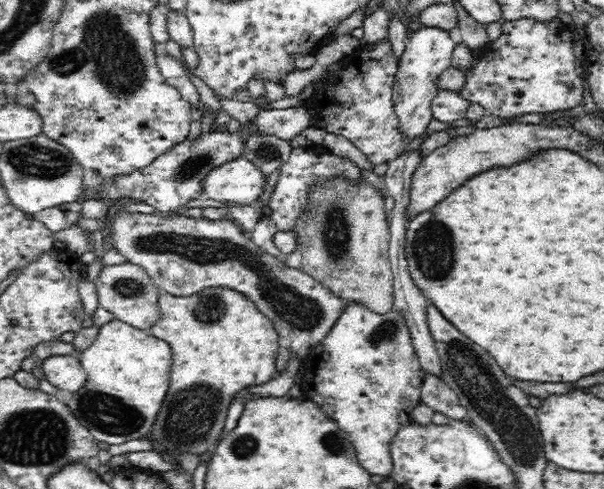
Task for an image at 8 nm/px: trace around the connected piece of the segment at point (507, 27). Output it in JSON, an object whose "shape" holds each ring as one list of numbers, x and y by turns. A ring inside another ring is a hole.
{"shape":[[536,17,502,20,502,34,498,36,498,40,482,50,479,62,466,72,466,84,459,91,460,97,466,99,470,105,478,104,488,114,502,119,575,108,580,100,584,100,583,79,579,76,580,71,576,70,575,42,576,34,562,21,542,21]]}

